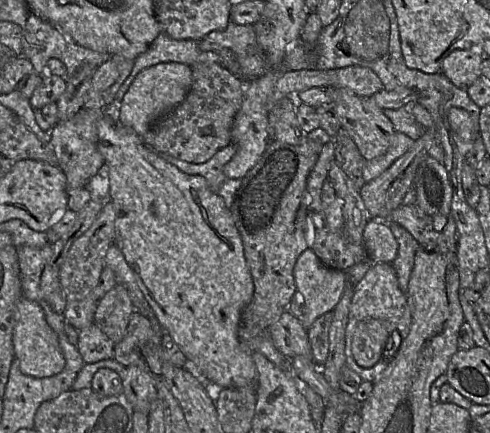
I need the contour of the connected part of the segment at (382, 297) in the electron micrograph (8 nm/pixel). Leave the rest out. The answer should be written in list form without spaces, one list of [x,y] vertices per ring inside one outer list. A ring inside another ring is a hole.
[[[386,263],[372,264],[370,271],[368,271],[365,274],[365,276],[356,285],[355,293],[350,304],[348,322],[347,322],[346,331],[345,331],[346,366],[352,369],[354,372],[356,372],[362,381],[369,381],[372,383],[375,382],[380,377],[380,375],[385,371],[385,369],[388,367],[389,363],[396,357],[397,353],[400,350],[399,346],[402,345],[404,339],[406,338],[406,336],[410,331],[411,323],[412,323],[412,315],[411,315],[410,307],[407,302],[407,295],[403,293],[399,288],[397,276],[392,264],[386,264]],[[365,319],[376,319],[388,330],[393,329],[393,333],[392,335],[389,336],[388,342],[386,343],[383,349],[381,359],[374,367],[370,369],[362,368],[356,364],[352,356],[352,349],[351,349],[352,338],[353,338],[355,328],[360,321]]]

